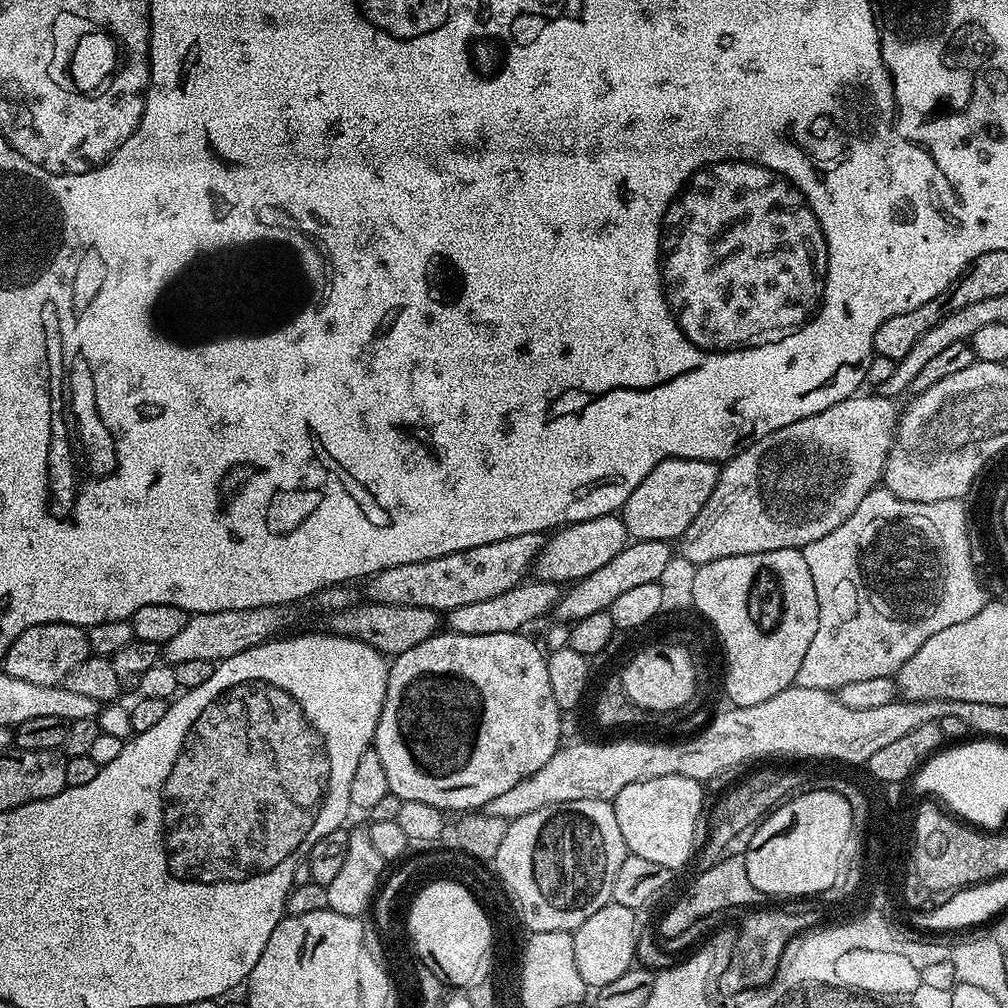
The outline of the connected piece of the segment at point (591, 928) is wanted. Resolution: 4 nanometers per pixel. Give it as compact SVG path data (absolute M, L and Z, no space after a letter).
M609 902L606 906L602 906L602 910L590 914L590 918L586 918L586 922L582 922L582 926L578 926L572 932L574 962L578 966L578 974L582 974L582 982L589 989L595 990L606 986L606 982L614 982L614 978L626 974L626 970L637 963L636 943L642 928L641 925L636 925L636 916L638 916L637 909Z

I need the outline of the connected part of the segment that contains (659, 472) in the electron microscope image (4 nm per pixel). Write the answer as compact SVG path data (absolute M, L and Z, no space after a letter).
M670 458L658 462L642 482L626 498L622 509L622 519L629 537L637 540L679 541L684 531L698 518L698 510L706 506L706 498L714 494L714 486L720 477L720 468L710 460L687 460Z

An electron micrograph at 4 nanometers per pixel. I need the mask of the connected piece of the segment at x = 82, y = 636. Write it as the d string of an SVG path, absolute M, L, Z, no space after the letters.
M46 622L30 626L30 630L22 630L22 634L14 638L2 661L2 671L14 678L22 678L22 682L34 682L38 686L60 686L70 670L87 660L89 655L90 642L85 629L66 622Z

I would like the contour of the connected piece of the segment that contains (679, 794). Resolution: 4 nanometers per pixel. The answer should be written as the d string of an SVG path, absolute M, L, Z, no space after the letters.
M663 776L630 782L630 786L618 793L614 801L618 830L622 830L622 838L629 853L638 858L647 858L649 862L658 862L658 866L666 866L670 870L682 867L691 856L693 859L698 848L696 827L700 824L700 811L704 808L704 794L706 795L705 785L686 776Z

